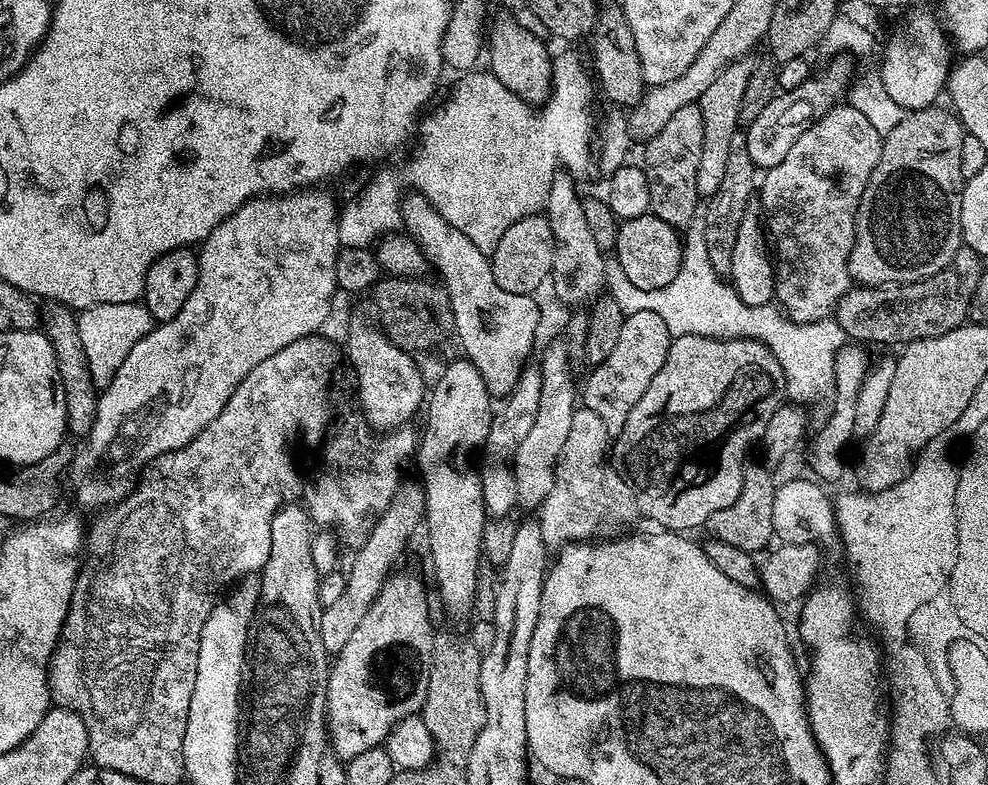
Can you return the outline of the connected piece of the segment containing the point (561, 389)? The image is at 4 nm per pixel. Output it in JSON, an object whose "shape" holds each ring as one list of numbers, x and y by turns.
{"shape":[[557,338,540,356,538,367,542,374,542,394,539,395,538,414,530,434,518,447,513,458,514,478,517,480,517,505,522,509,539,509,540,505,554,487,556,477,556,459,566,443,566,434,570,434,570,418,574,418,578,407,578,386,572,382,568,366,570,353,563,339]]}

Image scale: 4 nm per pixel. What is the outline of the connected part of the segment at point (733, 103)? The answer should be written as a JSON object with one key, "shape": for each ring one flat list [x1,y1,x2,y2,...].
{"shape":[[745,58,735,60,706,90,700,95,699,105,702,110,702,158,698,161,698,174,696,175,697,197,707,198,718,190,722,183,724,171,726,171,726,161,730,141,738,131,736,124,740,120,740,107,744,104,744,95,748,92,748,79,752,76,751,59]]}

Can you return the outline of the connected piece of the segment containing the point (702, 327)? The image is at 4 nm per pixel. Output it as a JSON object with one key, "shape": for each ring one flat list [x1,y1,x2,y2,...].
{"shape":[[698,202,694,208,694,213,691,214,690,222,684,229,682,236,684,241,683,262,673,282,664,287,659,287,658,290,641,290,623,273,622,264,618,262,615,256,610,256,604,262,604,282,607,295,615,299,618,308,622,310,625,316,641,310,651,310,654,314,661,315,662,322,665,322,666,328,670,330,674,338,677,336,700,336,712,337,715,340,745,339,758,341,774,354,779,365,782,366,784,391,789,401,800,406,820,404,824,399,827,401,833,395,835,386,835,356,841,347,847,345,848,342,845,331,832,318,818,323,796,323,773,303,763,304,762,306,748,306,746,302,742,302,738,298,735,288,727,284,713,270,713,266,711,266,707,257,706,241,703,238,703,231,706,230,706,217,706,203]]}

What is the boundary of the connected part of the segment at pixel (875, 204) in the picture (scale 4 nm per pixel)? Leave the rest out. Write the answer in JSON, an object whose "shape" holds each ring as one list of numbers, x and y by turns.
{"shape":[[933,106,909,111,883,137,878,166,866,182,856,215,854,246,848,259,849,277,857,285,877,288,883,284,909,284,938,274,954,258,962,246,960,211,964,193,962,174,962,142,964,125,955,111]]}

